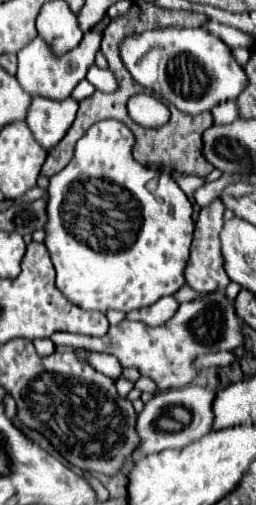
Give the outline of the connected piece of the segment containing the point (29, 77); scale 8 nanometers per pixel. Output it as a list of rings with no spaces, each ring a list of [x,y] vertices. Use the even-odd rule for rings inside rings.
[[[88,31],[72,53],[66,53],[62,59],[56,59],[56,57],[52,57],[48,45],[44,45],[44,41],[40,37],[36,37],[22,51],[18,51],[16,79],[18,79],[20,87],[32,97],[46,97],[52,101],[62,101],[62,99],[70,97],[72,89],[78,85],[78,81],[82,81],[86,77],[88,69],[94,65],[94,57],[100,51],[100,41],[102,41],[102,33]]]

